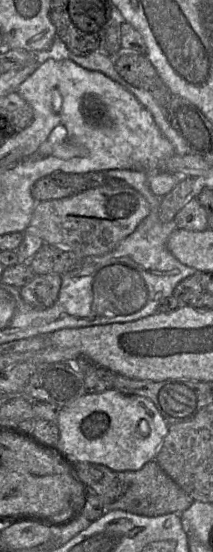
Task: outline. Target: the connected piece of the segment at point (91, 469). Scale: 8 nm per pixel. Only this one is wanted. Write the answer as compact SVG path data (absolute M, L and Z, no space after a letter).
M155 460L149 461L138 471L117 472L91 462L78 462L77 469L81 479L105 506L105 514L111 510L123 510L146 517L180 514L194 502L194 499L165 473Z

